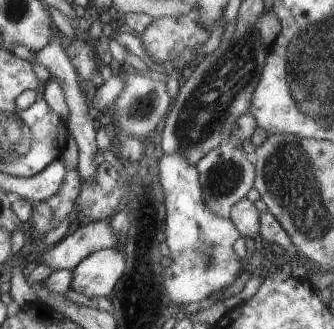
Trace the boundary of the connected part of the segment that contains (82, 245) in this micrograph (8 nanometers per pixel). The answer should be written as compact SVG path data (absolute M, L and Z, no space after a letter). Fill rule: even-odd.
M111 217L101 220L94 220L87 225L78 227L72 234L65 234L63 238L56 242L51 248L42 253L36 253L32 259L37 263L50 266L50 269L73 270L88 254L99 249L113 249L118 244L118 234L110 227Z

